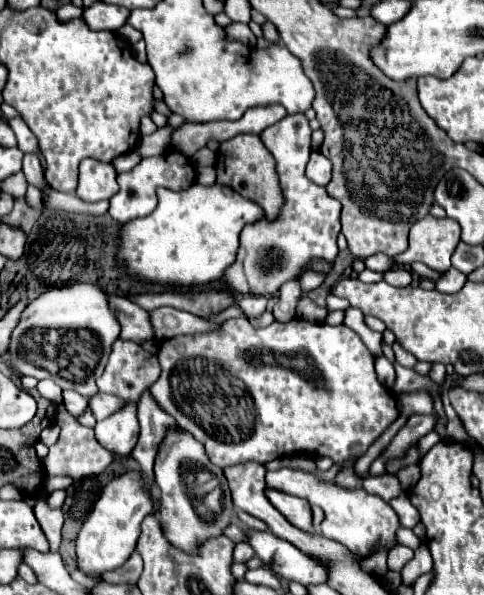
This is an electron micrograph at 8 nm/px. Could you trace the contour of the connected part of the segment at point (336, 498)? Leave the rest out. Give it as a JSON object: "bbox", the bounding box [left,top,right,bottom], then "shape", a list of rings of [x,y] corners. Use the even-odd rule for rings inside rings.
{"bbox":[266,468,400,556],"shape":[[[280,468],[274,472],[266,472],[266,484],[270,488],[282,490],[286,494],[304,498],[310,504],[318,504],[324,510],[322,536],[344,544],[350,552],[368,556],[368,554],[376,552],[378,548],[384,548],[384,546],[392,548],[396,544],[394,536],[396,536],[396,530],[400,528],[398,516],[390,508],[390,504],[384,502],[376,494],[368,494],[362,488],[356,488],[356,490],[342,488],[336,482],[322,480],[318,474],[306,472],[300,468]]]}

